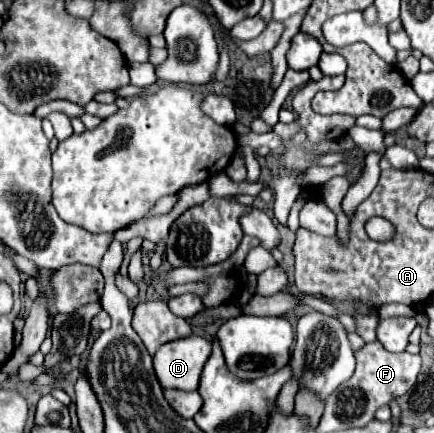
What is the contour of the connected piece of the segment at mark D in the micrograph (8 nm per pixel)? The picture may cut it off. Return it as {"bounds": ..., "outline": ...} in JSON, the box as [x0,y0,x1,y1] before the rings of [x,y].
{"bounds":[153,335,213,391],"outline":[[[189,335],[169,341],[153,357],[155,373],[165,389],[195,391],[199,387],[201,371],[211,357],[213,341],[201,335]]]}

